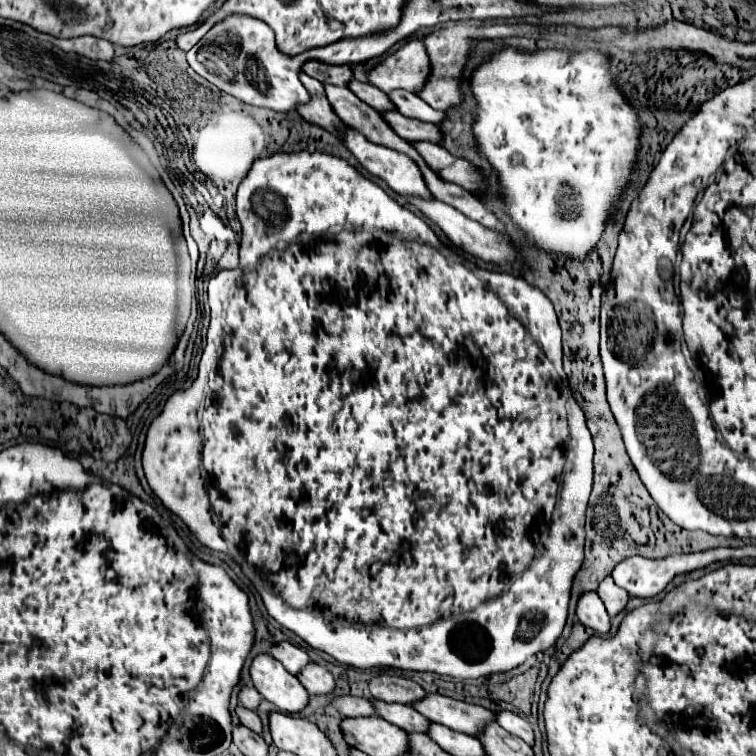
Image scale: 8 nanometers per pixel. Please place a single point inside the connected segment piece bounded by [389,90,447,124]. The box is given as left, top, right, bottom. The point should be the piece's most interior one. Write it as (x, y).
(408, 104)

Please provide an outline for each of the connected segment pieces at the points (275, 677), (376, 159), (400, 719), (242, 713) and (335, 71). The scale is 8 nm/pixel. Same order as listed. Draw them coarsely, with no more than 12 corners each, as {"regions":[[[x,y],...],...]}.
{"regions":[[[273,656],[251,664],[259,694],[285,714],[299,714],[309,692]],[[357,130],[343,142],[397,194],[433,198],[409,156],[373,144]],[[371,700],[381,718],[407,732],[427,734],[431,720],[405,704]],[[237,706],[241,724],[255,734],[263,732],[259,716],[251,710]],[[315,60],[303,72],[323,84],[347,86],[349,66],[329,66]]]}

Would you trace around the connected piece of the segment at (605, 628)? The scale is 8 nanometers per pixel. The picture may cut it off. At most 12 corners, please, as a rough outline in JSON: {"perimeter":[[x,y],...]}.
{"perimeter":[[597,592],[577,602],[577,618],[597,634],[607,634],[611,618]]}

